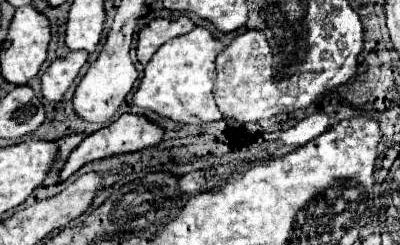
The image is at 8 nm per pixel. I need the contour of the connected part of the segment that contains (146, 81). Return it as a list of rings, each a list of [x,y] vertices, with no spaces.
[[[194,27],[188,35],[166,41],[144,67],[144,77],[134,93],[134,105],[150,109],[160,117],[176,123],[210,123],[220,121],[222,113],[214,103],[212,85],[216,79],[216,55],[224,49],[222,41],[214,39],[206,27]]]

